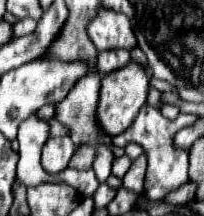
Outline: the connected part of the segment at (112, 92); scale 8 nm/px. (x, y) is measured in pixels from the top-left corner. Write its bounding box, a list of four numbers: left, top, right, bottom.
[98,61,150,137]

